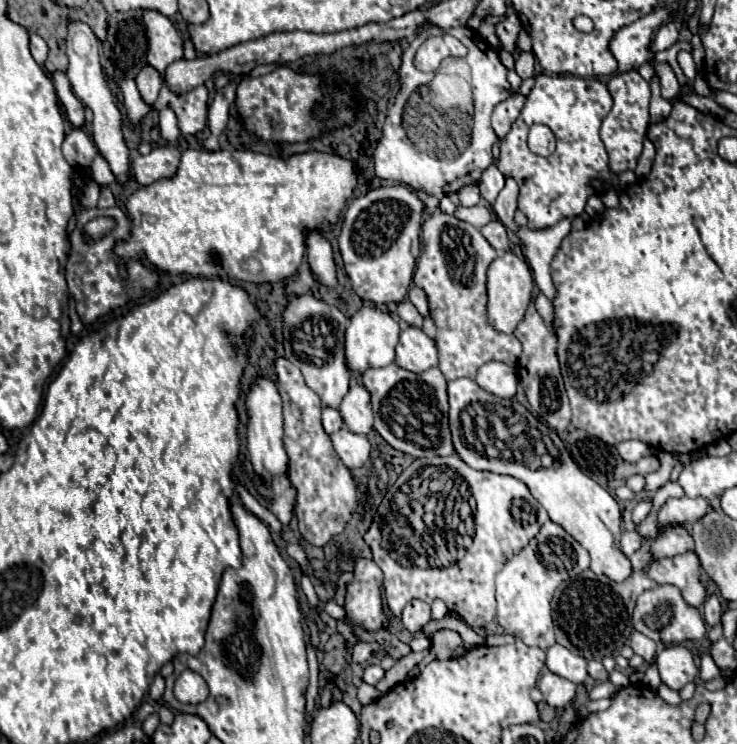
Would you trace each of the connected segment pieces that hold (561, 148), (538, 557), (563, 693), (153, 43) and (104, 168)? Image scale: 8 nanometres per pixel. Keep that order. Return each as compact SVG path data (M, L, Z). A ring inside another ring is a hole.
M538 75L536 77L536 85L530 91L530 95L526 97L526 105L524 105L522 113L514 121L510 133L504 139L500 139L500 165L498 165L498 169L502 171L504 177L512 177L518 183L518 187L520 187L518 209L528 217L530 229L552 227L564 217L580 215L584 211L588 197L596 193L596 189L592 187L592 181L602 181L604 185L608 185L610 189L620 193L620 181L618 181L618 177L614 177L614 173L610 173L608 153L598 135L600 123L610 113L612 103L614 101L610 97L608 87L598 79L582 79L582 77L568 77L568 75ZM534 123L548 125L556 135L556 151L550 157L540 157L540 155L534 155L528 151L526 137L528 137L528 129Z
M548 521L520 553L504 563L502 571L496 575L496 621L506 633L522 639L530 647L540 647L546 651L556 643L555 624L550 615L552 595L566 575L578 575L588 565L588 551L570 533L566 533L564 527Z
M544 671L542 677L538 679L538 689L544 695L544 701L554 707L554 709L562 709L566 707L572 699L574 699L574 691L576 685L554 675L552 671Z
M144 11L142 23L146 25L146 35L148 35L146 59L162 77L166 65L184 57L184 41L178 35L176 27L172 27L170 19L156 11Z
M96 155L94 163L92 163L92 175L94 175L94 181L98 181L100 185L112 185L112 183L118 181L114 177L114 173L110 171L108 161L102 155Z

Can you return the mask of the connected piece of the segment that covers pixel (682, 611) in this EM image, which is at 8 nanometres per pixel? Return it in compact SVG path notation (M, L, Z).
M658 585L654 589L644 591L638 597L634 615L634 629L650 637L652 641L662 641L664 645L676 645L684 641L700 641L706 637L706 623L698 609L688 607L680 595L680 591L672 585Z

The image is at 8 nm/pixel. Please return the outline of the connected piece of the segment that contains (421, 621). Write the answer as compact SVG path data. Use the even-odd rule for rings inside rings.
M420 599L410 601L402 611L402 623L410 633L420 631L428 621L430 621L430 605Z

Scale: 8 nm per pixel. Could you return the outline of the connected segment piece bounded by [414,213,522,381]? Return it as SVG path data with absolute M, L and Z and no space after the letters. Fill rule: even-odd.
M432 215L422 225L422 253L416 261L416 273L414 273L414 285L422 287L428 295L430 303L430 315L438 327L436 333L436 349L438 349L438 369L442 375L452 381L458 377L474 379L480 365L486 361L502 361L506 365L516 365L522 345L514 335L504 335L494 331L488 325L486 319L486 271L490 263L498 257L498 251L492 249L492 245L482 237L482 233L472 227L470 223L464 223L456 219L454 215Z

